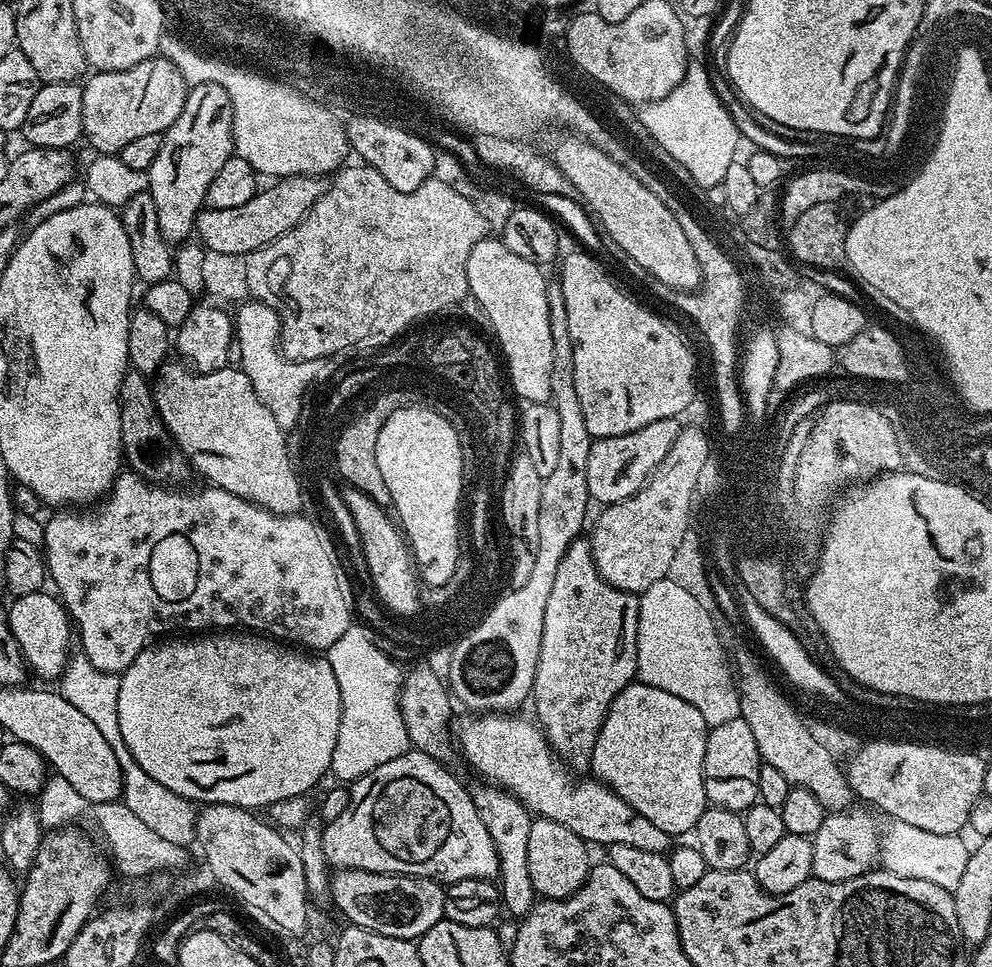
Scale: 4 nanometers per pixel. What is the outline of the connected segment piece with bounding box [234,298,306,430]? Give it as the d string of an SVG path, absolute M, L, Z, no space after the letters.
M252 298L247 302L249 304L242 305L236 316L234 315L234 348L238 356L240 352L238 367L246 374L246 378L250 378L250 386L254 386L254 394L262 398L262 406L267 406L270 402L280 402L274 410L270 410L274 422L278 422L278 426L285 430L295 429L306 408L306 402L302 398L303 385L306 382L302 382L302 378L300 382L294 382L290 376L290 368L284 366L284 362L275 354L273 340L279 313L261 300Z

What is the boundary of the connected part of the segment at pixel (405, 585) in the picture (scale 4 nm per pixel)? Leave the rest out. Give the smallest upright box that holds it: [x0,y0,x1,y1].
[341,487,420,618]

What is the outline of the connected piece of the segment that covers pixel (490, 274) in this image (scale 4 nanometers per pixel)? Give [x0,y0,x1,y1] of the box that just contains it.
[466,239,554,404]

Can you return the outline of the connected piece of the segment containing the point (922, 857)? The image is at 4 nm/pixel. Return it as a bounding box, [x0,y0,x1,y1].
[878,820,970,890]

